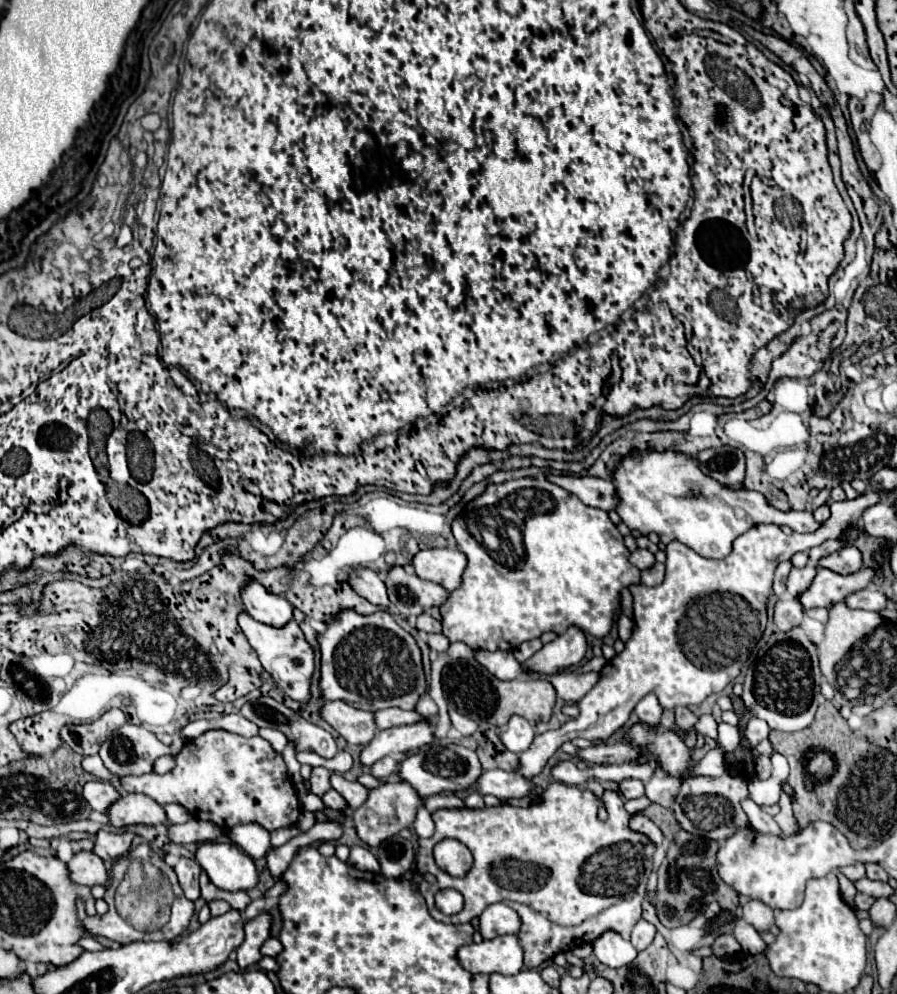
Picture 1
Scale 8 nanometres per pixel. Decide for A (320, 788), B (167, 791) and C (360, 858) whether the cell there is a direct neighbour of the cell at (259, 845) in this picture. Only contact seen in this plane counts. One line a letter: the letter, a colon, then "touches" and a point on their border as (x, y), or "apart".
A: apart
B: touches (247, 823)
C: apart

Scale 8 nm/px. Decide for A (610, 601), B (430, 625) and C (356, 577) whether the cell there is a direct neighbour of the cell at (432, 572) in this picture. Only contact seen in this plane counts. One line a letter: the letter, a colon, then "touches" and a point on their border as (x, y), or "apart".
A: touches (464, 570)
B: apart
C: apart

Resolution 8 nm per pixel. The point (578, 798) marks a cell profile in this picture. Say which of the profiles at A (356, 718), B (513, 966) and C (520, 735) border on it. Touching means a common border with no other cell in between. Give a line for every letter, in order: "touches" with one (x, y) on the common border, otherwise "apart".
A: apart
B: touches (523, 950)
C: apart

